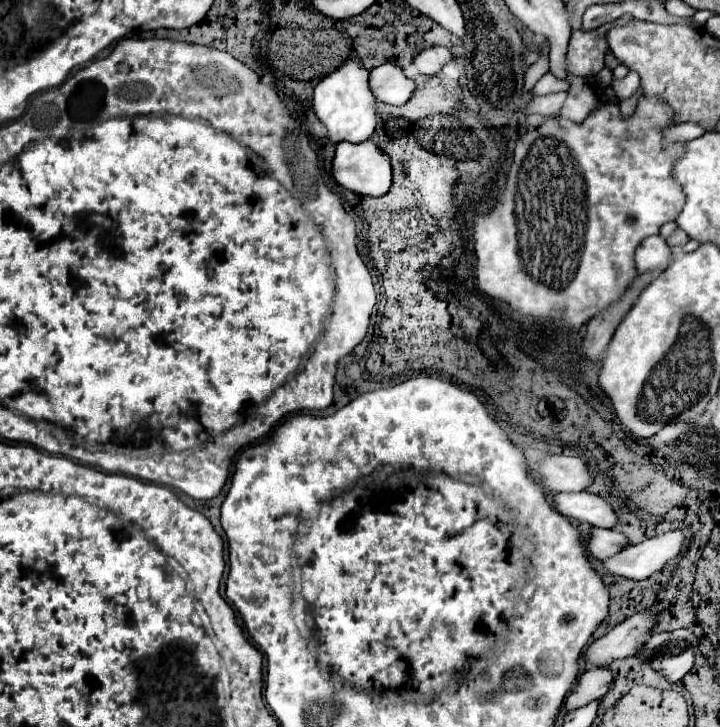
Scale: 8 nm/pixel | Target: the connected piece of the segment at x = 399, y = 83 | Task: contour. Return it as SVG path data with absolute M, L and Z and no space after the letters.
M386 62L370 70L370 90L378 102L400 106L412 96L414 82L398 66Z

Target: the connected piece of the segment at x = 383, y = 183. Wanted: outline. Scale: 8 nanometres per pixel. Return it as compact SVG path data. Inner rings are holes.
M366 140L360 144L340 142L336 146L336 154L332 160L332 176L338 182L338 186L342 186L358 196L382 196L388 192L388 188L392 184L390 160L386 158L386 154L382 154L382 150L372 140Z

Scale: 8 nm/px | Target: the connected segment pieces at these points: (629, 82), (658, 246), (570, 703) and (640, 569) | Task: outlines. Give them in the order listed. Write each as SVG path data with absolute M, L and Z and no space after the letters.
M628 72L624 78L614 78L614 80L610 82L610 88L614 90L614 94L616 94L620 100L630 98L630 96L636 92L638 86L640 86L640 78L638 78L636 72Z
M662 236L644 238L636 248L636 268L640 274L664 270L672 262L672 248Z
M592 668L580 674L578 684L570 690L570 694L564 700L564 710L576 710L586 706L592 700L602 698L608 692L608 686L612 682L612 674L608 668Z
M666 532L640 544L630 544L614 556L602 560L602 568L610 576L622 576L628 580L644 580L650 574L662 570L666 562L676 558L682 550L684 534Z

